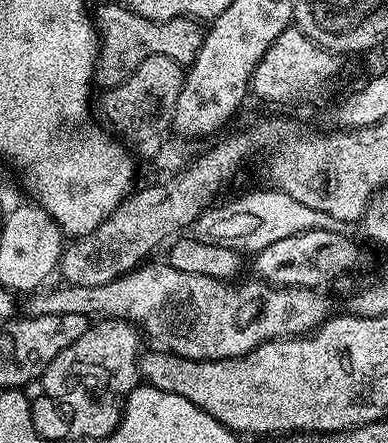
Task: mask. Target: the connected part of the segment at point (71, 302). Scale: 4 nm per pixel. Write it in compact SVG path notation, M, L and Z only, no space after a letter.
M145 262L125 276L114 278L97 288L61 283L60 288L45 287L33 291L27 297L27 315L82 314L92 318L95 312L101 312L104 318L127 320L147 339L149 336L156 343L153 345L191 360L229 360L244 356L267 340L286 340L314 332L330 315L327 298L323 296L323 291L315 288L278 288L275 284L266 284L255 278L249 278L245 284L236 284L202 274L188 274L186 270L174 270L174 266L167 262L152 263Z

